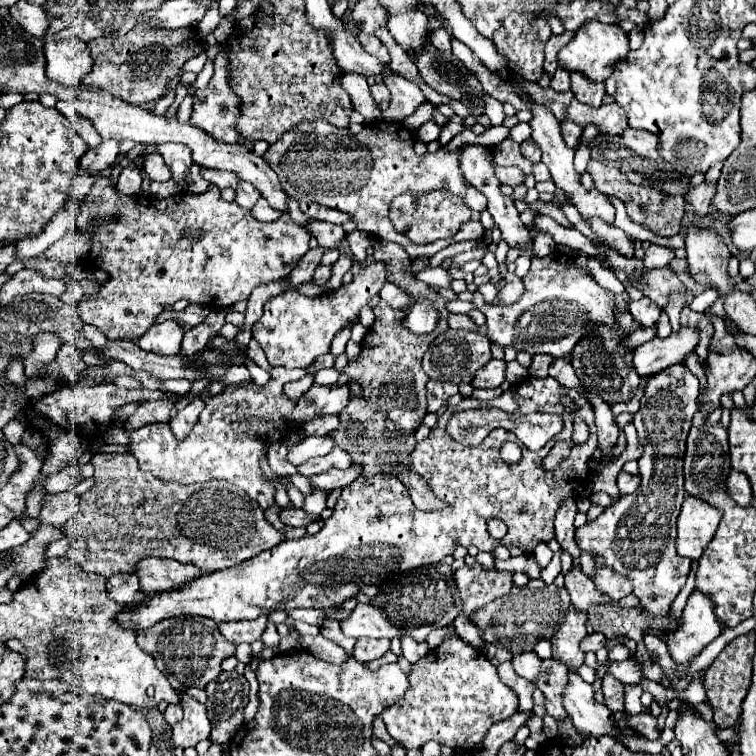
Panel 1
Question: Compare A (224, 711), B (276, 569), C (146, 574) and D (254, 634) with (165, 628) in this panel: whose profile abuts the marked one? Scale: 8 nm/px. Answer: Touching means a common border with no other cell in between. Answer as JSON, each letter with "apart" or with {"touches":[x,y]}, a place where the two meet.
{"A":{"touches":[212,679]},"B":{"touches":[180,615]},"C":"apart","D":{"touches":[224,636]}}

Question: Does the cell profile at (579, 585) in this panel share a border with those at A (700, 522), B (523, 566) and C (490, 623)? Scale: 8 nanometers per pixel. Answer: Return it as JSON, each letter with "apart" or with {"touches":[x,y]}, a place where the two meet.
{"A":"apart","B":"apart","C":{"touches":[568,595]}}

